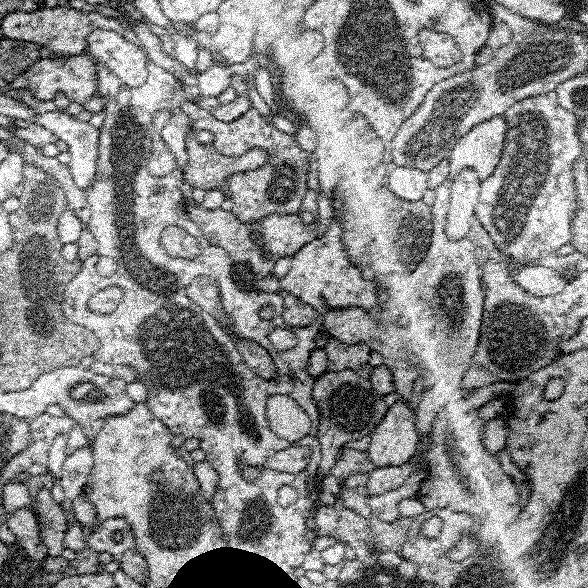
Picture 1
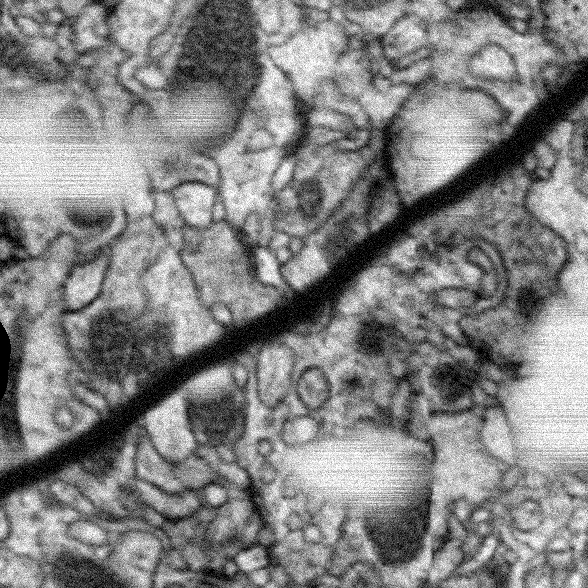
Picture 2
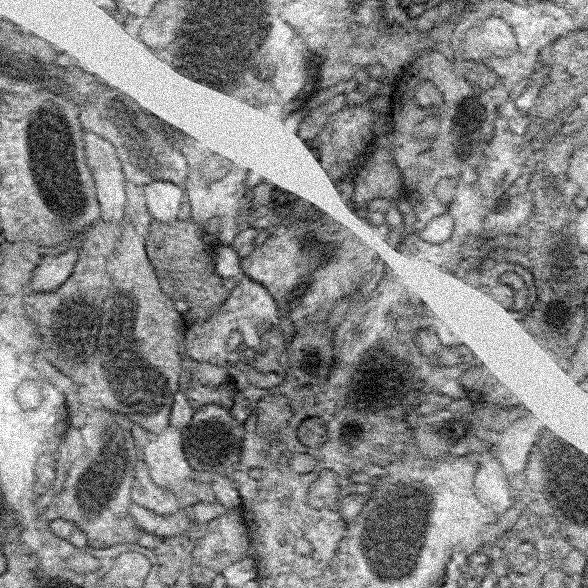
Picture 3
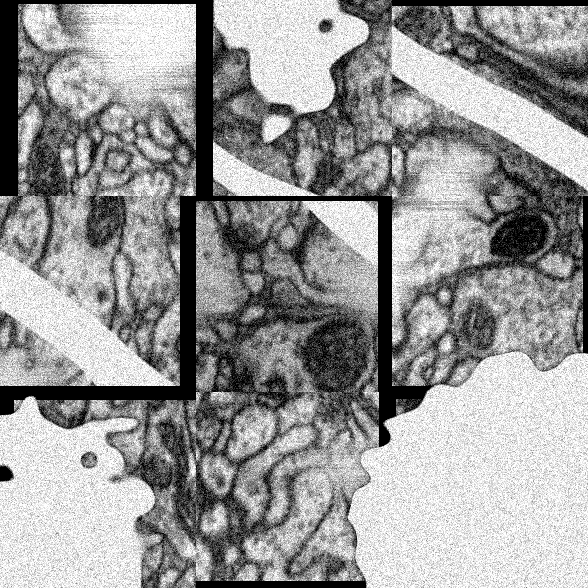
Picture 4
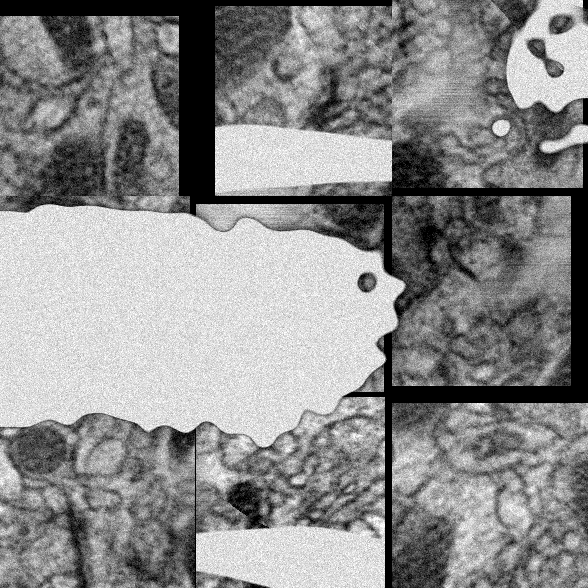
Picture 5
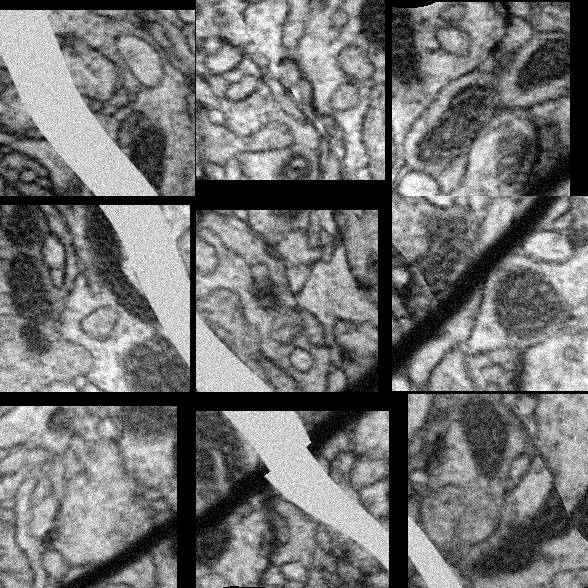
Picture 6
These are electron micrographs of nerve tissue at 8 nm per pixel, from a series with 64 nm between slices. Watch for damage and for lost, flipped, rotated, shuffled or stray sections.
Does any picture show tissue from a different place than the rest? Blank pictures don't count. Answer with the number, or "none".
4

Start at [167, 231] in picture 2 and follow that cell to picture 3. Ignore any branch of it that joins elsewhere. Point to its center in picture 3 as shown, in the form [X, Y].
[142, 222]

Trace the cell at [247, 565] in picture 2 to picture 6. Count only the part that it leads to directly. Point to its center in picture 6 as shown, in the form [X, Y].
[292, 572]

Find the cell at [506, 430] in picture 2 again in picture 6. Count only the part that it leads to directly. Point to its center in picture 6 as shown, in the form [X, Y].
[41, 519]

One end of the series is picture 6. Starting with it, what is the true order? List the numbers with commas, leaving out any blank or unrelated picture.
6, 1, 5, 3, 2

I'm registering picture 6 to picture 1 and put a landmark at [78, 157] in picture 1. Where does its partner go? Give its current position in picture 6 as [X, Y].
[61, 183]

